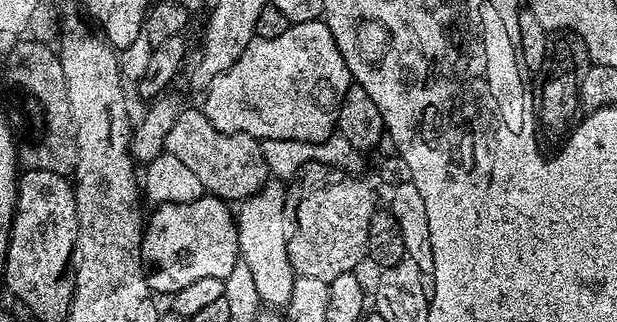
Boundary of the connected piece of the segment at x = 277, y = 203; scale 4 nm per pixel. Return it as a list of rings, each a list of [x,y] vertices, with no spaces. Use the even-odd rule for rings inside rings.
[[[270,179],[259,191],[240,201],[235,208],[241,260],[251,270],[252,280],[262,305],[285,306],[291,298],[295,273],[287,254],[287,188],[282,181]]]

